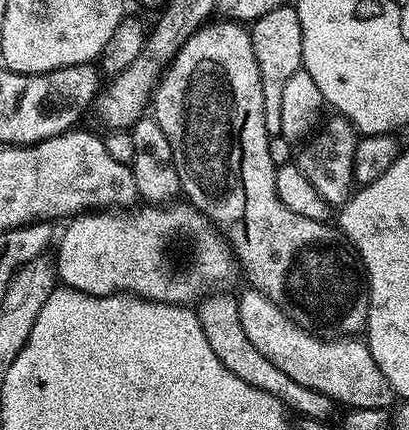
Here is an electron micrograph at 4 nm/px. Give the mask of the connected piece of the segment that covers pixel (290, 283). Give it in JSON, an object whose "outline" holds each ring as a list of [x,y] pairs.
{"outline":[[[219,19],[216,22],[216,25],[204,24],[202,29],[199,29],[179,48],[177,55],[171,60],[171,64],[164,69],[163,76],[159,78],[159,84],[156,85],[153,94],[153,116],[161,127],[161,131],[165,131],[165,139],[169,139],[169,147],[173,151],[182,196],[200,213],[207,216],[211,224],[218,230],[219,236],[229,246],[233,257],[233,252],[235,252],[235,257],[239,260],[244,275],[247,276],[246,284],[258,293],[265,294],[283,314],[289,319],[293,319],[293,323],[300,325],[307,333],[324,339],[339,339],[344,335],[362,334],[367,328],[367,312],[371,298],[363,262],[342,229],[326,221],[304,219],[296,212],[289,211],[289,207],[285,207],[285,203],[281,203],[275,182],[277,167],[273,163],[273,159],[269,159],[269,137],[265,131],[265,98],[261,96],[261,71],[257,67],[257,55],[253,55],[251,34],[242,24],[226,19]]]}

